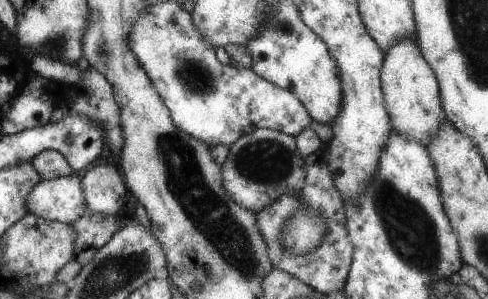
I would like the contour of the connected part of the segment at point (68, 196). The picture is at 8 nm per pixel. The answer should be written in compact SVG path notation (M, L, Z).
M73 174L50 180L39 180L25 198L29 213L67 224L87 213L80 180Z

